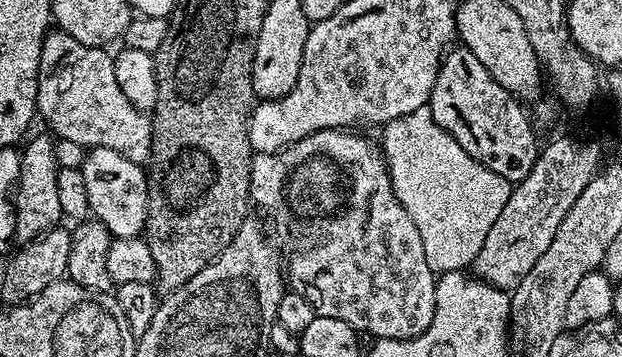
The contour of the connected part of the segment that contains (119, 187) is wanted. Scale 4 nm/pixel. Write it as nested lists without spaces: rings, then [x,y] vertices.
[[[107,147],[88,150],[80,167],[83,183],[87,185],[87,203],[90,214],[103,222],[113,237],[141,237],[147,219],[147,195],[149,183],[142,166],[131,163]]]

